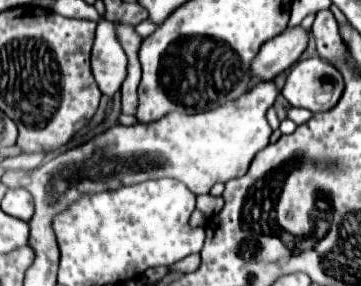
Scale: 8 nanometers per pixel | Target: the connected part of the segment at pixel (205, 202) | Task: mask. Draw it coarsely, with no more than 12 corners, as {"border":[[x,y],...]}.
{"border":[[197,196],[197,210],[207,218],[223,208],[223,198]]}

